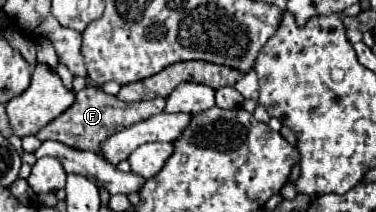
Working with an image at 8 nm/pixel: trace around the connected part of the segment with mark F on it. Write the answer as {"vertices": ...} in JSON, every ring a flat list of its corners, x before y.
{"vertices":[[87,85,85,89,77,91,77,101,63,113,59,115,57,119,53,119,49,125,45,125,35,137,39,141,47,141,47,139,53,139,53,141,61,141,69,147,75,147,75,149,83,149,83,151,97,151,97,143,99,139,115,133,115,131,121,131,133,123,139,123,139,121,145,121,149,119,151,115,155,113,161,113,165,109,165,99,157,97,157,99,151,99,151,101,137,101,137,103,123,103,119,101,115,95,107,95,101,91,101,87,95,87,95,85]]}

